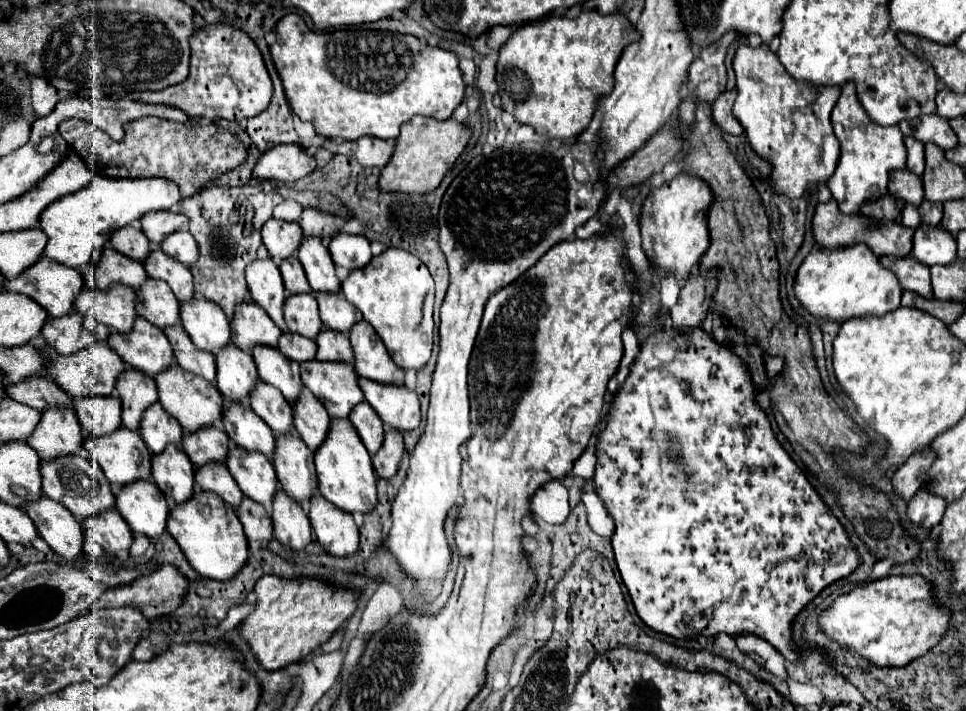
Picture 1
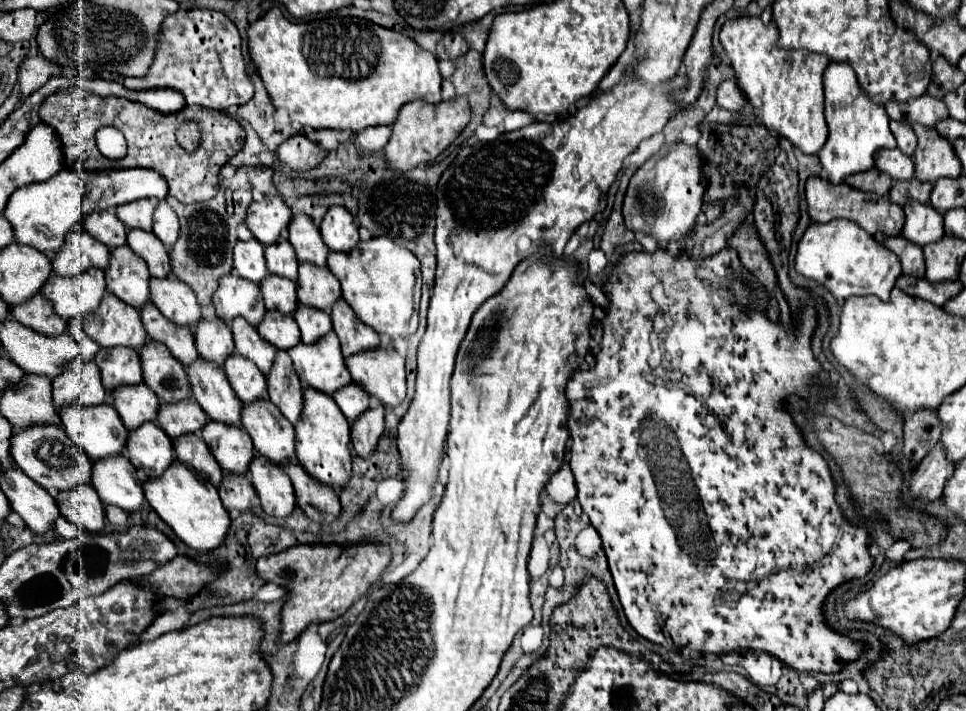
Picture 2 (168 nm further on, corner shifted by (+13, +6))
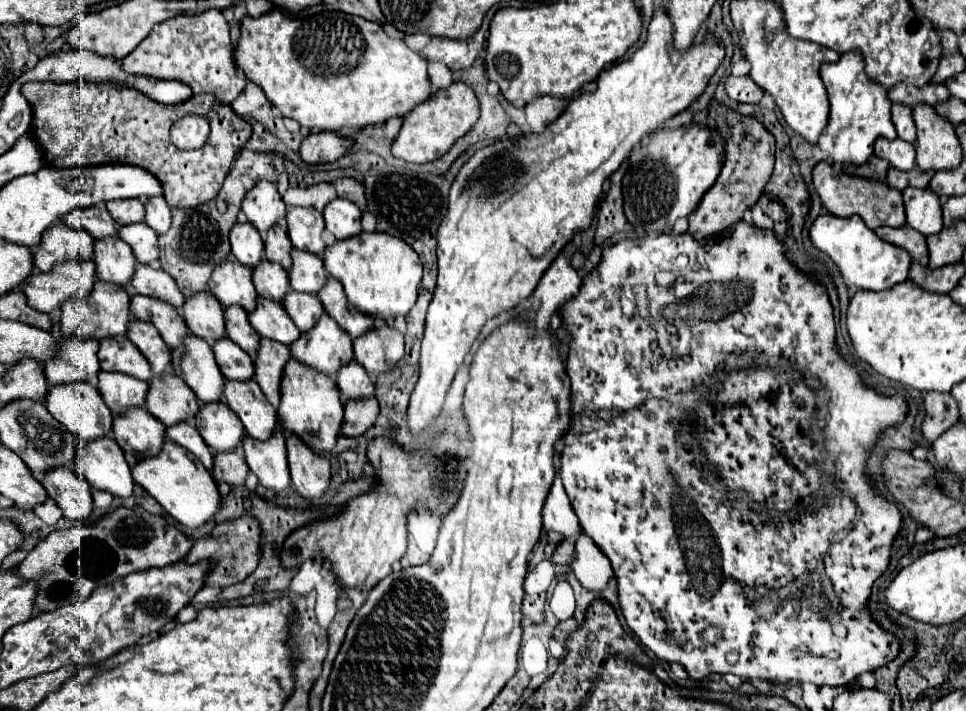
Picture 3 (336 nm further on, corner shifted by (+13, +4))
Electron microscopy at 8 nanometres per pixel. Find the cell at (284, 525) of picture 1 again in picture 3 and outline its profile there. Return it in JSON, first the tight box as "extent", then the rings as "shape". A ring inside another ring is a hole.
{"extent":[242,431,290,491],"shape":[[[278,431],[278,437],[274,437],[272,441],[254,441],[252,437],[246,437],[242,447],[250,471],[258,477],[258,481],[266,489],[286,491],[290,487],[290,473],[282,431]]]}

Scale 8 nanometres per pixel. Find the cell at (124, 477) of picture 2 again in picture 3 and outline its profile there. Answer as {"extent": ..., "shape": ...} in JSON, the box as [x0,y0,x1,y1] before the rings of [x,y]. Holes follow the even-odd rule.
{"extent":[80,439,134,499],"shape":[[[114,439],[98,441],[98,445],[84,445],[80,449],[80,473],[100,491],[126,499],[134,491],[130,465]]]}

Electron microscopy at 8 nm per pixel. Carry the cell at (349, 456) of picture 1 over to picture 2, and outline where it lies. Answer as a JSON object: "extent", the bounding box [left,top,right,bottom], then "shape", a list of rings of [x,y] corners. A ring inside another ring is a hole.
{"extent":[294,387,352,487],"shape":[[[304,387],[304,391],[306,407],[302,407],[302,419],[298,419],[298,425],[294,425],[298,439],[298,461],[320,483],[342,487],[352,475],[350,423],[346,423],[346,417],[342,411],[338,411],[338,405],[332,399],[326,399],[326,395],[318,395],[318,391],[310,391],[308,387]]]}

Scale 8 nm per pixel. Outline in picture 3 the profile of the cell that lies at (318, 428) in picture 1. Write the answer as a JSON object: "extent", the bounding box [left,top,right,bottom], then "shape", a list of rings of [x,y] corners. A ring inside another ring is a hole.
{"extent":[254,339,290,409],"shape":[[[262,339],[262,349],[254,361],[256,367],[254,379],[274,409],[278,409],[280,405],[280,383],[288,361],[290,361],[288,345],[278,345],[276,341]]]}

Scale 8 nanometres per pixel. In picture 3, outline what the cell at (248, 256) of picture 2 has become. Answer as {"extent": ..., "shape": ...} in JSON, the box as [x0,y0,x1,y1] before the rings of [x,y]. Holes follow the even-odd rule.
{"extent":[230,223,264,269],"shape":[[[250,223],[234,225],[234,229],[230,231],[230,245],[232,245],[232,255],[250,269],[254,269],[264,257],[262,237]]]}

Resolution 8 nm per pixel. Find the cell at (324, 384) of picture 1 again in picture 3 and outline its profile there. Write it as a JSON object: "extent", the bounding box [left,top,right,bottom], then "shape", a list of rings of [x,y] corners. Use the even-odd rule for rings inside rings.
{"extent":[290,313,354,375],"shape":[[[326,313],[310,333],[300,335],[300,339],[290,345],[290,351],[298,363],[326,375],[336,375],[354,359],[350,337],[346,337],[346,333],[326,317]]]}

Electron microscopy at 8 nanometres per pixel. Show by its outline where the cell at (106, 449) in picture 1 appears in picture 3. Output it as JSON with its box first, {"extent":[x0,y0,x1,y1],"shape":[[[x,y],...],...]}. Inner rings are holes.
{"extent":[46,385,114,441],"shape":[[[58,385],[58,389],[50,389],[46,397],[46,409],[60,421],[68,431],[72,431],[82,441],[96,441],[112,435],[114,415],[106,407],[98,389],[92,385]]]}

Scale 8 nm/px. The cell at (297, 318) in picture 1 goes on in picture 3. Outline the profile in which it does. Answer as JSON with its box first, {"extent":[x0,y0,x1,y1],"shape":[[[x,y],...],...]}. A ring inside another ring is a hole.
{"extent":[252,261,290,303],"shape":[[[262,261],[262,265],[258,265],[258,269],[254,269],[252,277],[254,277],[258,295],[278,301],[278,303],[284,299],[284,295],[290,289],[288,273],[280,265],[274,265],[270,261]]]}

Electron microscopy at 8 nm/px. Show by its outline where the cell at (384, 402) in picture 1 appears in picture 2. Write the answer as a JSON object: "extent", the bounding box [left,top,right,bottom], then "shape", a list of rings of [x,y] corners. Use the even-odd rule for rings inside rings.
{"extent":[346,345,406,405],"shape":[[[388,345],[380,347],[380,351],[362,351],[362,355],[352,355],[346,359],[348,371],[352,379],[362,385],[370,395],[378,397],[384,405],[400,405],[406,397],[406,373],[404,373],[404,357],[398,355],[398,351]]]}

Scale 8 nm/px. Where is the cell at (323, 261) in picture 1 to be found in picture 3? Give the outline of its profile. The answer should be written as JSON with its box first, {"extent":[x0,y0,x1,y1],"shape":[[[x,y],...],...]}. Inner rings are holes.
{"extent":[286,207,326,255],"shape":[[[288,207],[286,213],[288,219],[288,237],[296,249],[322,255],[326,249],[326,243],[322,239],[324,231],[324,219],[322,213],[316,209],[304,209],[304,207]]]}

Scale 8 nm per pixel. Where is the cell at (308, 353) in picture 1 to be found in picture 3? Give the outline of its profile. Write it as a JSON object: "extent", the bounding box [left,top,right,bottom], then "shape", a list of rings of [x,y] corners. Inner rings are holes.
{"extent":[248,297,300,345],"shape":[[[258,297],[258,305],[248,319],[260,337],[280,341],[284,345],[292,345],[300,337],[300,331],[294,321],[290,321],[284,305],[274,305],[274,301]]]}

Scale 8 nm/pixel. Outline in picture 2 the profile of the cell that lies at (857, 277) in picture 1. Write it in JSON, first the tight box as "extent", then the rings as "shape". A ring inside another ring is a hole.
{"extent":[796,219,902,301],"shape":[[[836,219],[824,225],[812,223],[806,229],[804,237],[798,243],[796,271],[822,283],[838,301],[844,301],[852,295],[876,295],[888,301],[890,291],[902,273],[902,267],[898,259],[894,259],[894,255],[890,255],[890,251],[884,247],[878,247],[876,239],[872,235],[866,235],[858,223]]]}

